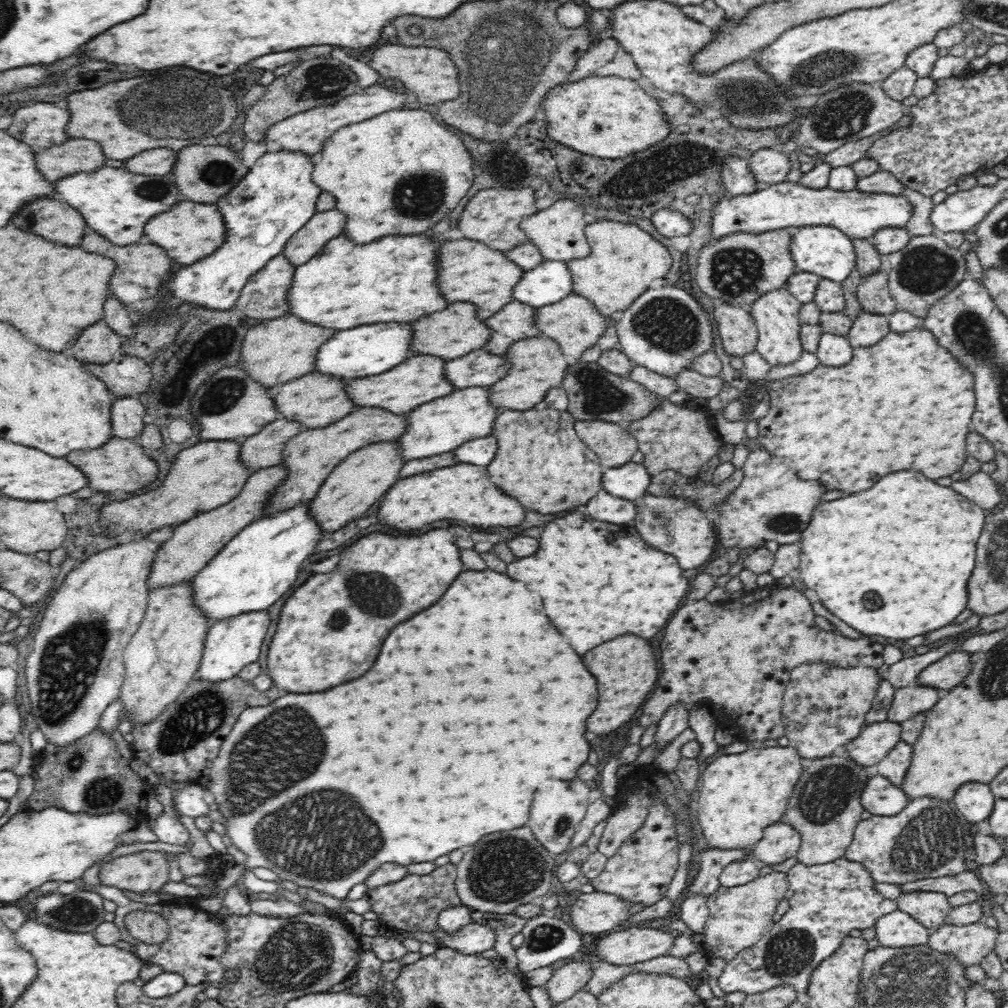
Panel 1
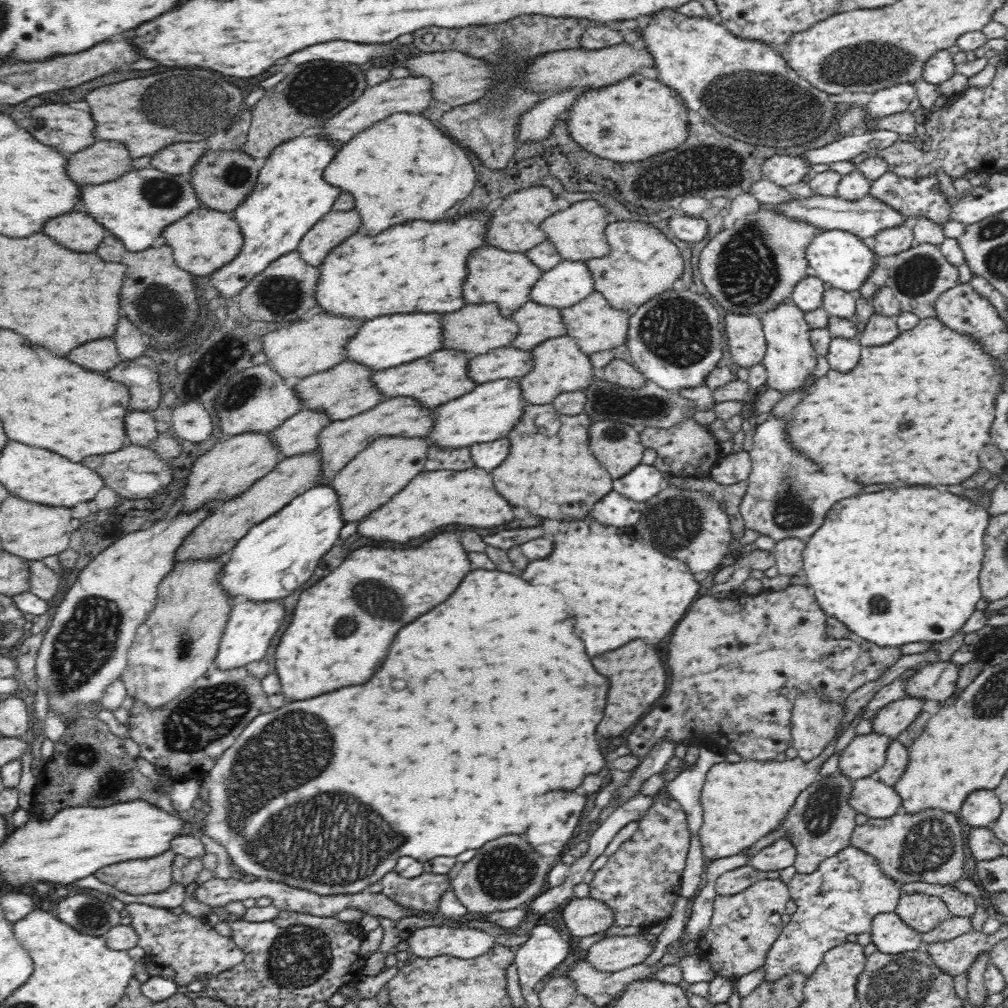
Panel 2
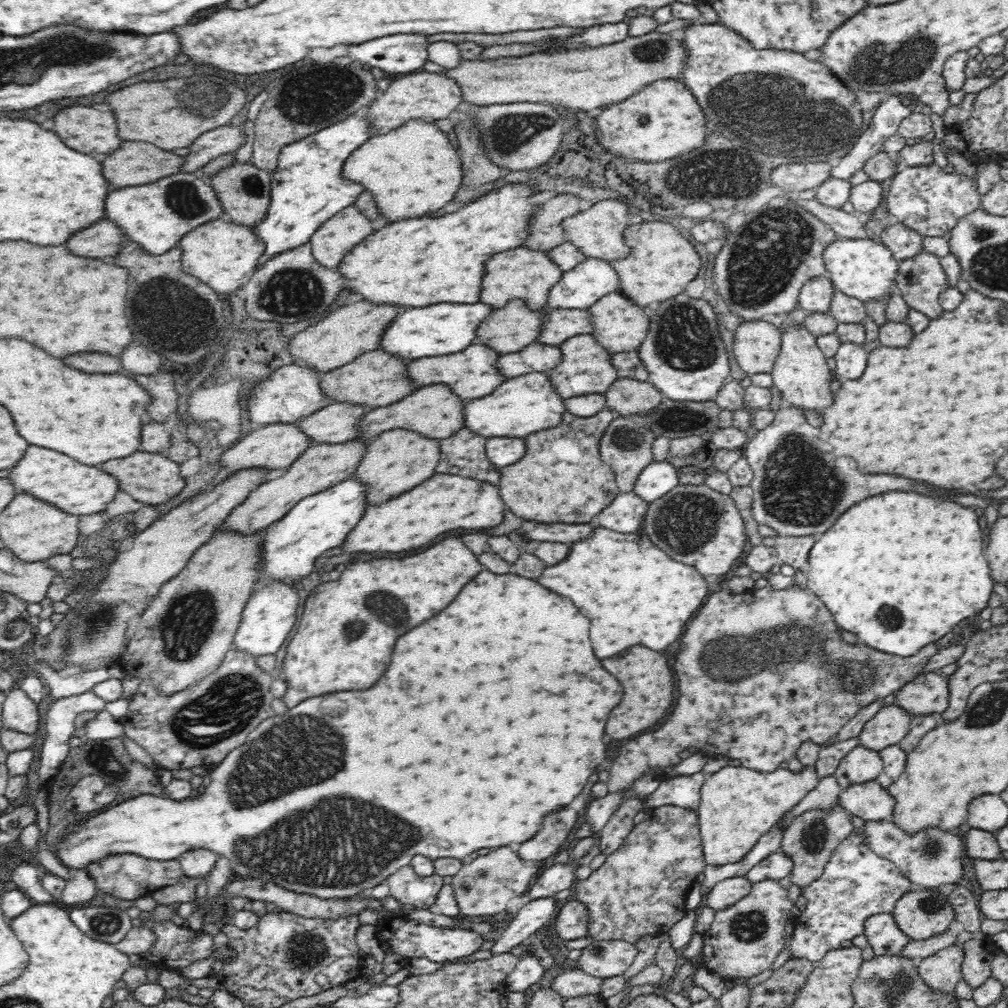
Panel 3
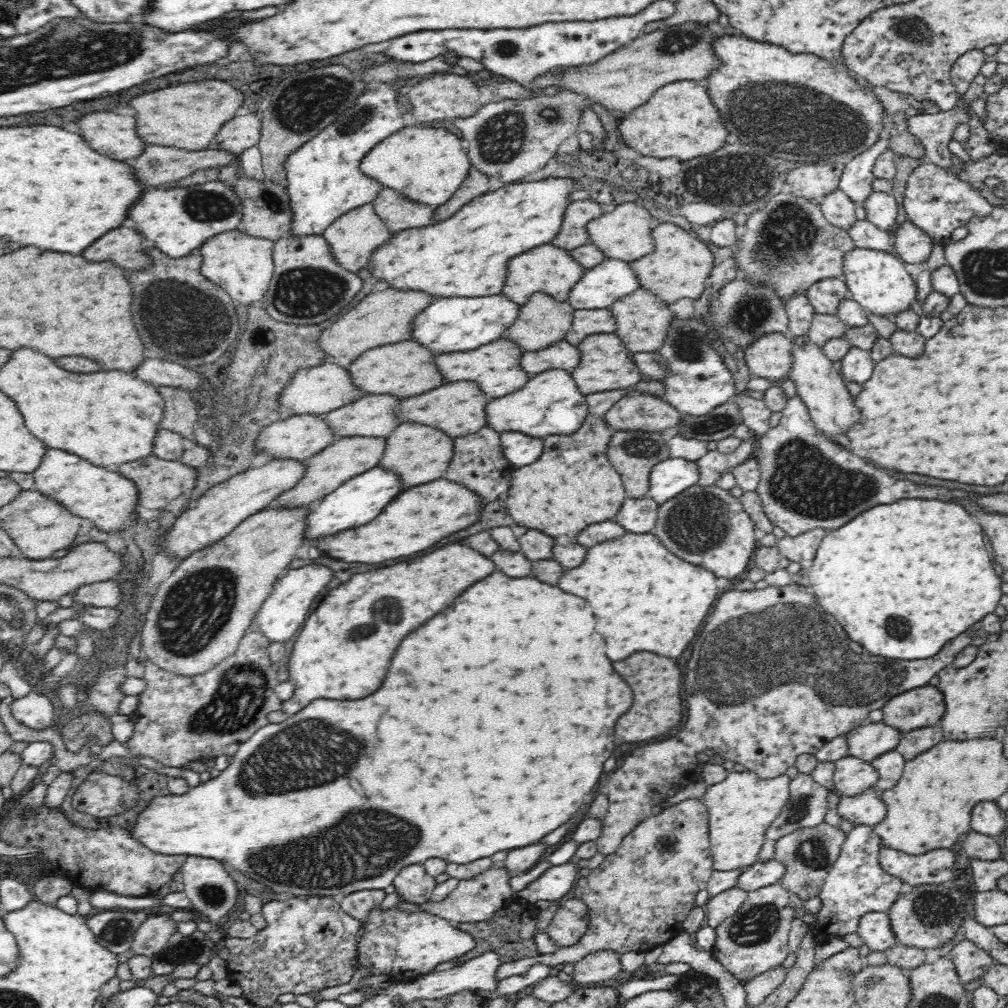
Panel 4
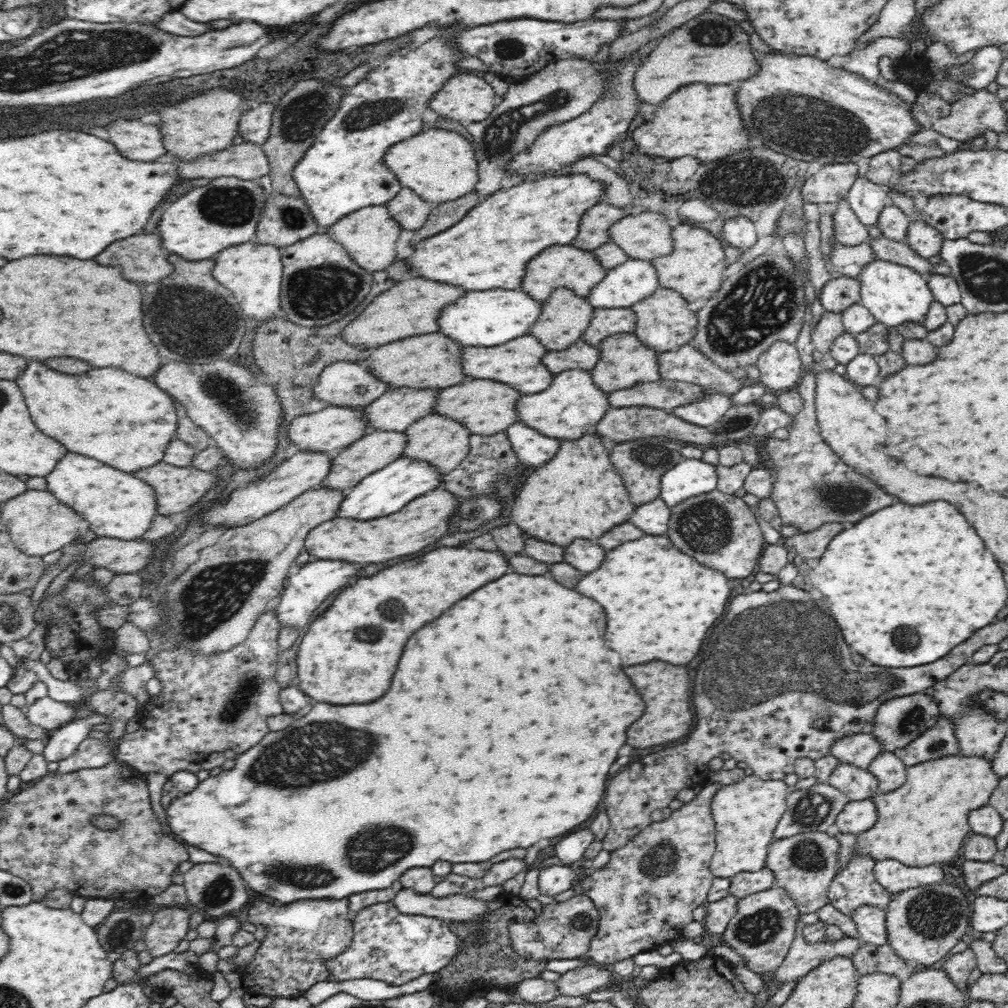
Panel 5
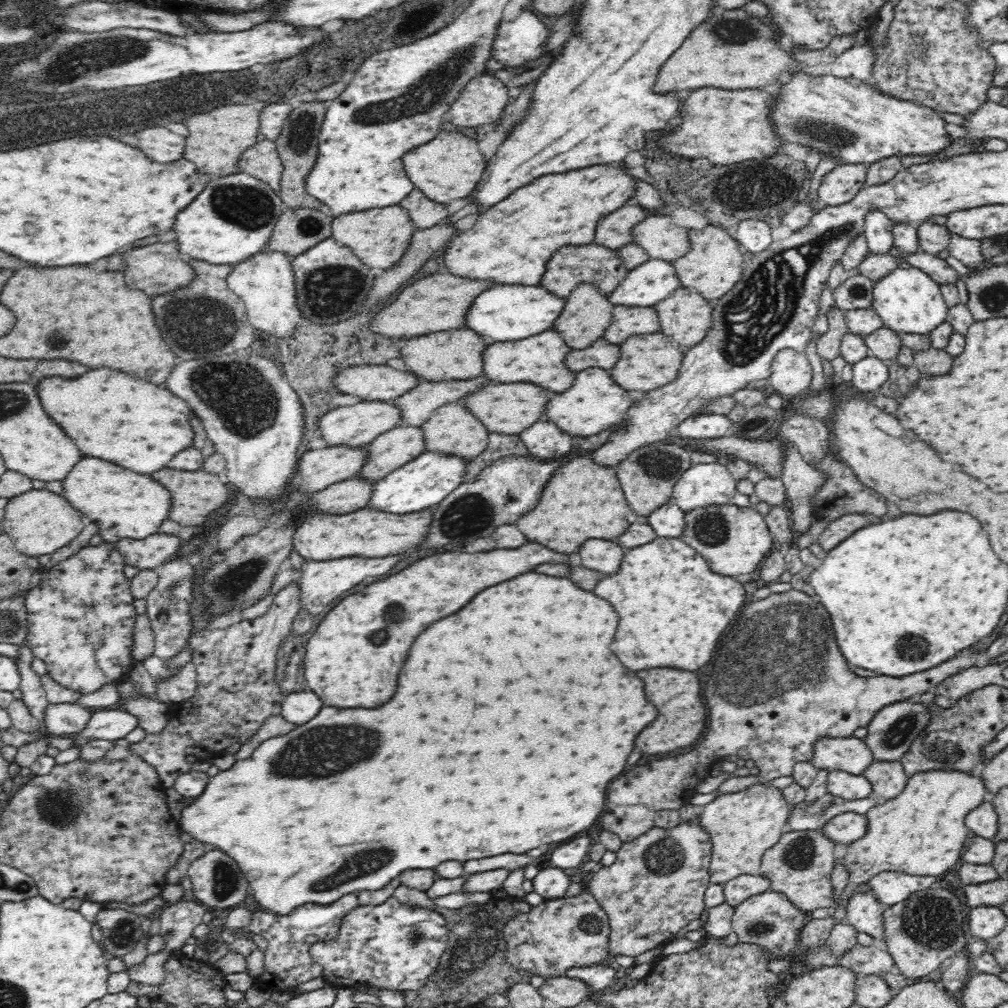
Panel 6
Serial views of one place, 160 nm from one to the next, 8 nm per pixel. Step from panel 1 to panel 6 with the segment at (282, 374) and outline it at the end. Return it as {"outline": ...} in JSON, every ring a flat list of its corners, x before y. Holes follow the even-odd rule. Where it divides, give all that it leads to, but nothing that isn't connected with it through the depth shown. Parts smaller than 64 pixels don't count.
{"outline":[[446,273,427,276,411,285,404,288,392,304,380,308,375,313,371,330,387,338,411,338,430,334,430,332,440,332,440,330,464,328,466,312,470,310,470,304,476,300,476,296,480,296,484,290,494,286,492,282,486,282,486,280,484,282,462,280,458,276,450,276]]}

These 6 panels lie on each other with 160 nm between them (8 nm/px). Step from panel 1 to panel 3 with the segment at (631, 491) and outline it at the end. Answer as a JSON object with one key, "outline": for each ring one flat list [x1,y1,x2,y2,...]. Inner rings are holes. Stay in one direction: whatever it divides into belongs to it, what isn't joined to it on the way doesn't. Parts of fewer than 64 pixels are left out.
{"outline":[[667,460,652,461,638,477,634,492,651,503,680,484,680,472]]}

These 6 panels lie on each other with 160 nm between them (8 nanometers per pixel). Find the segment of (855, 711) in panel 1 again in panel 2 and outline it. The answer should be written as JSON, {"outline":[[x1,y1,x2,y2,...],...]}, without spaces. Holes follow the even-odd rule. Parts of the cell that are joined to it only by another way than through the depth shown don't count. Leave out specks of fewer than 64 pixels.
{"outline":[[812,692,796,700,791,718,791,735,792,746,800,759,810,762,832,742,844,712,844,705,823,702]]}

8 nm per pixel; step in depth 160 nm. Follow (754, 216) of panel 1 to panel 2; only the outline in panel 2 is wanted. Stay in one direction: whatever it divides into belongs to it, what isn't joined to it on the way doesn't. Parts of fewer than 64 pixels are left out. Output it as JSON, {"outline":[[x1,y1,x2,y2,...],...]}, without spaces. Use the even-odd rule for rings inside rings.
{"outline":[[814,196,806,200,796,200,796,202,787,202,783,205,772,206,779,212,791,218,798,218,816,229,822,231,842,230,850,232,852,235,860,238,876,237,882,230,907,224,904,217,896,209,886,205,874,197,866,196,864,200,858,202,849,202,841,197,832,196]]}

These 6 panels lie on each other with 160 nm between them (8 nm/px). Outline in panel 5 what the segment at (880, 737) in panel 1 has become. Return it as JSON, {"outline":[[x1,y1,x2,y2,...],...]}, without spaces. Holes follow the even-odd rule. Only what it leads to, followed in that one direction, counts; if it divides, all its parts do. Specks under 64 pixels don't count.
{"outline":[[839,764,830,776,829,784,852,801,870,799,878,788,877,779,870,772,852,764]]}

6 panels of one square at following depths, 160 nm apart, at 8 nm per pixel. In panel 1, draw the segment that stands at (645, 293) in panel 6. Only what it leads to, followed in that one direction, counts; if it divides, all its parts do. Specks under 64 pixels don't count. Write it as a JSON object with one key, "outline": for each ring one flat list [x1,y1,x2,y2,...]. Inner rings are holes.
{"outline":[[548,260,530,269,514,287,514,299,534,308,556,304,574,293,566,261]]}

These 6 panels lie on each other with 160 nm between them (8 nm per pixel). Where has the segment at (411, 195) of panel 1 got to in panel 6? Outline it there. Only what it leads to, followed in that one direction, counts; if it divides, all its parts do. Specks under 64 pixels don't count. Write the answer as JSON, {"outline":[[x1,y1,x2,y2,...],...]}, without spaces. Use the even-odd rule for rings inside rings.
{"outline":[[457,130,438,134,428,144,408,152,402,158,402,162,414,186,416,188,420,186,430,200,440,204,448,204,453,200,465,199,472,195,487,168,486,158,478,149,478,141]]}

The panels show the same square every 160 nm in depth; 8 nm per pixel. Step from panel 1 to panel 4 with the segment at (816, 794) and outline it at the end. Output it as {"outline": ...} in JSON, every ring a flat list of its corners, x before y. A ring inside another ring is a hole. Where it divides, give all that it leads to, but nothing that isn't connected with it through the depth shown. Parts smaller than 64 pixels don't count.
{"outline":[[824,822,806,829,799,828,777,840,772,858,786,867,784,876,779,880,780,884,802,902,818,897,825,878,828,876,829,868,839,857,846,837,842,829]]}

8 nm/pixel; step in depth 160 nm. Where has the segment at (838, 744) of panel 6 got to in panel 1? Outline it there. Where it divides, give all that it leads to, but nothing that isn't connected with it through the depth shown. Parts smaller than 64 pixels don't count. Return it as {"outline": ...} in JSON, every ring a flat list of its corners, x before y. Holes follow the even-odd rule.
{"outline":[[917,684,896,689,894,693,886,721,899,725,914,718,916,714,929,712,939,702,942,694,939,690]]}

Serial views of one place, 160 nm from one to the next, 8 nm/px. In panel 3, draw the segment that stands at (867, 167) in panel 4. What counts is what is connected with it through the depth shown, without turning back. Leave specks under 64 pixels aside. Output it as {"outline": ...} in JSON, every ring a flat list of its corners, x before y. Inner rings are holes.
{"outline":[[892,95,887,102,875,108,872,123,861,132,854,146,846,152,846,156,833,165,832,177,850,182,857,172,864,171,868,160,882,152,886,140,898,134,899,124,902,119,910,116,910,109,908,103,900,99,900,95]]}

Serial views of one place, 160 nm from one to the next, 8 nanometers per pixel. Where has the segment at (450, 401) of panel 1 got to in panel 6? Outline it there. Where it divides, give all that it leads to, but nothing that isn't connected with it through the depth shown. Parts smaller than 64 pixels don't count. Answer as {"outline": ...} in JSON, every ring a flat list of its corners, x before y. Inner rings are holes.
{"outline":[[587,368,575,374,574,384,566,392,556,393,546,405,547,418,555,422,560,430,573,438,594,436,623,422,627,410,634,404,634,393,624,390,604,368]]}

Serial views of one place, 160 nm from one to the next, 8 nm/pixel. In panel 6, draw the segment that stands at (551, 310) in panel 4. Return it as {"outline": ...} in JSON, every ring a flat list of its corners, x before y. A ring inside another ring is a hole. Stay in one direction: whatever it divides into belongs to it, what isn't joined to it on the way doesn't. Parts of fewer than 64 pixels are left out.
{"outline":[[579,284,563,308,562,314,553,324,553,329,562,335,564,342,572,349,582,350,594,344,598,339,602,339,606,329,613,319,614,303,610,303,610,296,600,293,595,284]]}

